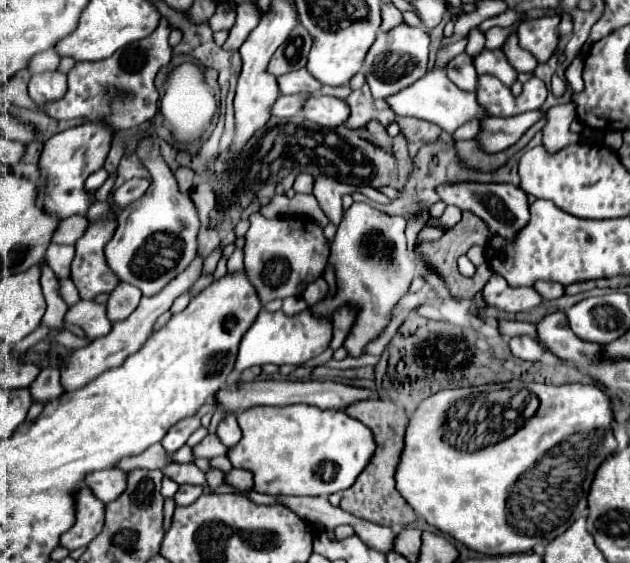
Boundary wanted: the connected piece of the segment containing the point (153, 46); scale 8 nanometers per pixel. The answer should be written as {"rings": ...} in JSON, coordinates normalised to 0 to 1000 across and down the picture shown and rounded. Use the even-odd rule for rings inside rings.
{"rings":[[[254,32],[251,50],[244,60],[210,75],[197,82],[194,89],[184,89],[175,103],[156,107],[156,110],[121,110],[114,124],[108,128],[108,163],[102,174],[89,181],[76,181],[67,188],[67,195],[92,213],[108,210],[130,210],[130,213],[149,213],[159,210],[168,220],[175,220],[181,231],[213,227],[225,217],[244,210],[251,195],[251,163],[244,153],[244,139],[257,117],[263,117],[273,107],[273,82],[267,75],[273,43],[263,32]],[[171,156],[194,156],[206,163],[210,171],[197,181],[175,181],[171,178]]]}

